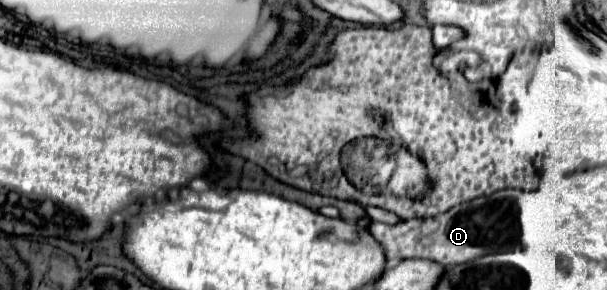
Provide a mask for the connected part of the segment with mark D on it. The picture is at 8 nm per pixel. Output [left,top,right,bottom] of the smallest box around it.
[369,190,523,266]

